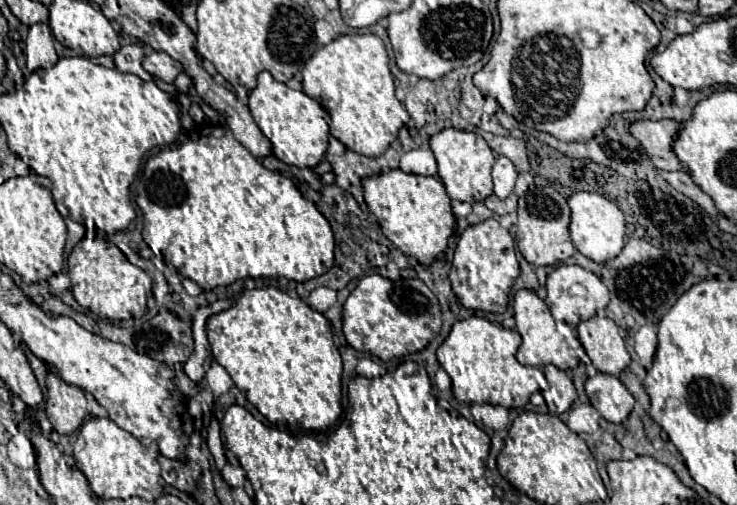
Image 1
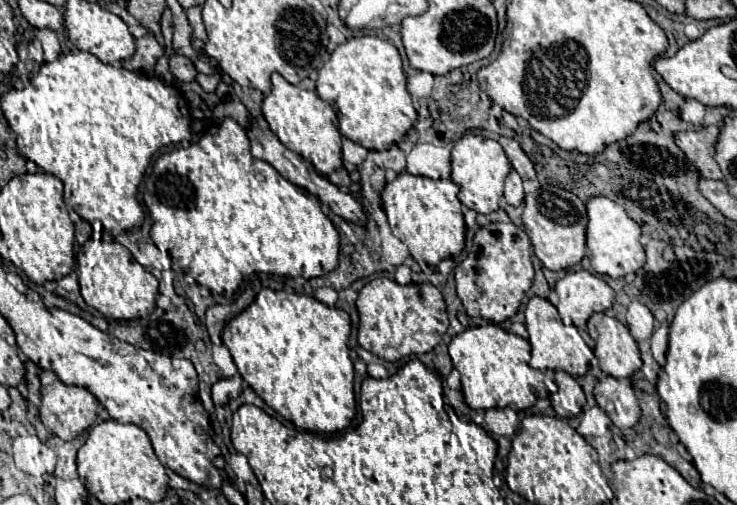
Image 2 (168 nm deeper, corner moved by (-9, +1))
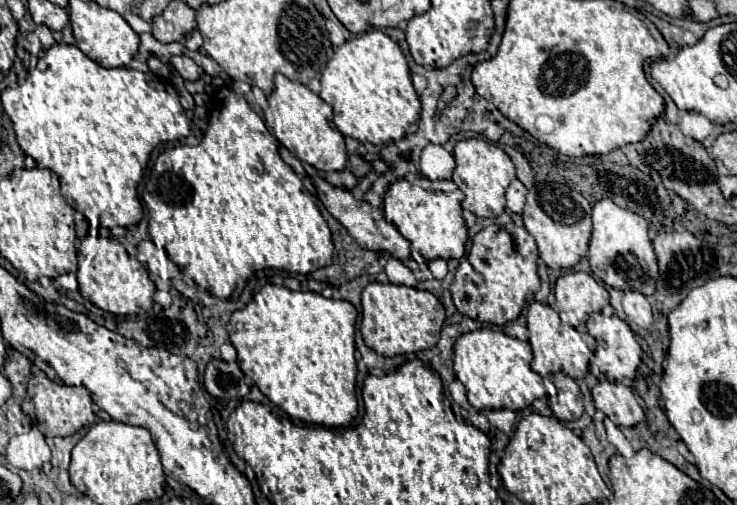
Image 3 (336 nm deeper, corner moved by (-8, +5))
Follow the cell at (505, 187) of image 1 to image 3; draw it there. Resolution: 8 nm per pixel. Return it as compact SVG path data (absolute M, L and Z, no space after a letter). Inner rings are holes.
M513 180L507 190L507 212L521 214L523 204L525 204L525 196L527 196L527 188L519 180Z

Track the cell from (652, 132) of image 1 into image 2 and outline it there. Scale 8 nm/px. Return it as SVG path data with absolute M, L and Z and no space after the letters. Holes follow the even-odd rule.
M704 126L700 130L674 132L672 134L676 146L686 154L686 158L694 164L702 178L720 180L720 168L712 158L712 146L718 138L718 126Z

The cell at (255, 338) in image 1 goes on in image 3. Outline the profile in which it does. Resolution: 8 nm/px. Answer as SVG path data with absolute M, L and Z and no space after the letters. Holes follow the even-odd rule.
M265 284L243 310L233 312L233 316L229 320L229 338L231 338L231 344L237 350L237 360L239 360L239 366L243 370L243 374L249 376L255 382L255 386L273 404L277 404L281 410L285 410L293 420L301 420L301 422L307 422L307 424L319 424L319 426L335 428L335 426L349 424L357 416L357 394L355 394L355 376L357 376L357 362L355 362L355 314L357 314L355 306L349 304L349 302L345 302L345 300L325 298L325 296L321 296L317 292L291 292L285 286Z

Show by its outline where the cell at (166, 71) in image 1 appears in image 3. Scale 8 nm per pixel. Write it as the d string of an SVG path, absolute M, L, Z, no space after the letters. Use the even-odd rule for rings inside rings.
M171 56L171 64L183 76L183 80L199 80L203 76L203 68L197 66L189 56Z

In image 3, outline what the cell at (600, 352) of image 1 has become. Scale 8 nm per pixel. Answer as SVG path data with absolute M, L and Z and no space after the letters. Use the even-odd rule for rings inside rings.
M595 312L587 318L587 332L591 336L595 336L595 340L597 340L595 364L601 368L601 372L605 374L605 378L609 382L621 382L625 378L635 378L637 368L641 364L643 350L641 350L639 342L635 340L633 330L629 328L629 324L625 320L621 320L615 314L613 316L603 316L601 312Z

